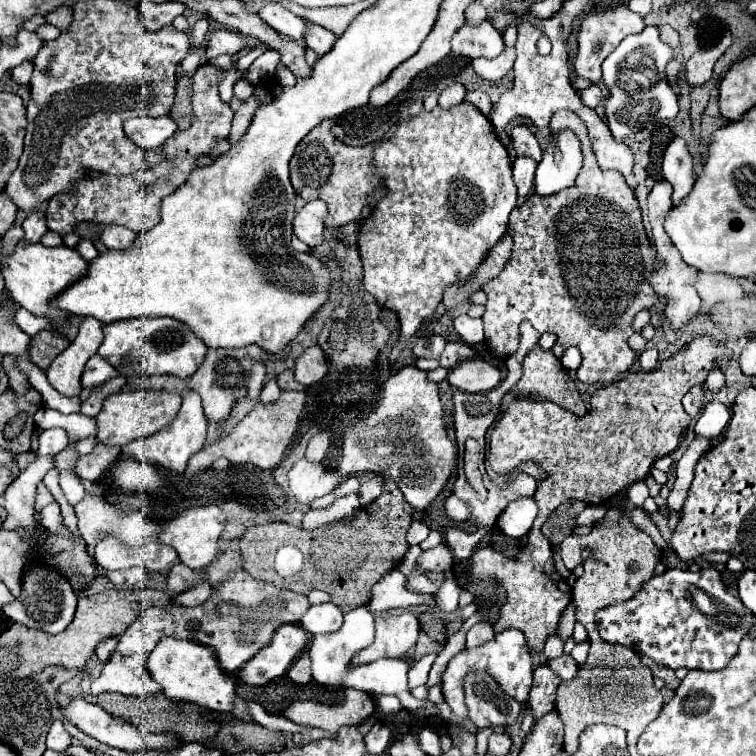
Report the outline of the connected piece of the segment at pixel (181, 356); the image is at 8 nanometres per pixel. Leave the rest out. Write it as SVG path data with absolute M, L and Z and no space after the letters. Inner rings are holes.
M167 317L159 319L125 319L103 325L103 343L97 355L111 363L123 377L149 377L171 373L187 379L203 363L207 347L187 325Z

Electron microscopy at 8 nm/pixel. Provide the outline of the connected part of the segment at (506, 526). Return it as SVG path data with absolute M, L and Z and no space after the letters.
M521 497L507 505L507 509L499 515L497 527L507 535L521 539L531 531L531 525L539 513L539 507L533 497Z

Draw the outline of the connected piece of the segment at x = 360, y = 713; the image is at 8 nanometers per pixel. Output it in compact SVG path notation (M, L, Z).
M359 689L345 691L345 703L325 705L315 701L293 701L283 715L293 723L321 727L329 733L337 733L343 725L355 725L361 719L371 717L375 711L373 697Z

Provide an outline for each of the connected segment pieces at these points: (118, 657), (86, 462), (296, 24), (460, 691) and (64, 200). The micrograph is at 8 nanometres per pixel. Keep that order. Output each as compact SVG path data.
M113 653L109 661L103 665L101 675L91 683L91 695L113 691L121 695L147 695L159 693L161 687L153 681L145 653L133 653L123 657L121 653Z
M97 443L95 449L89 455L83 455L77 459L77 475L81 479L89 479L89 481L97 481L99 477L105 475L105 471L121 457L121 447L111 447L111 445L103 445Z
M263 3L259 13L257 13L267 25L271 25L277 33L287 35L295 41L303 39L303 31L305 31L305 23L301 17L293 15L291 11L287 11L281 3Z
M505 629L501 633L495 633L491 641L475 647L475 649L465 649L461 653L457 653L445 667L445 673L441 677L441 689L443 689L443 697L447 701L447 705L451 707L452 717L450 724L457 727L457 730L463 729L465 720L468 720L468 711L465 705L465 677L469 673L487 673L491 675L499 687L513 699L517 699L519 703L525 703L533 685L533 663L531 663L531 653L529 653L529 645L523 637L523 633L519 629Z
M209 63L201 65L191 79L191 127L185 131L175 131L161 147L165 151L165 159L155 167L145 171L137 171L131 175L109 175L95 173L79 181L79 197L77 195L57 195L49 201L47 207L47 227L57 231L59 235L73 231L77 221L95 221L95 223L117 223L125 225L131 231L145 233L147 229L159 223L159 207L161 199L171 195L187 175L197 167L195 159L199 155L207 155L217 139L227 139L233 119L233 109L219 97L217 83L223 71Z

